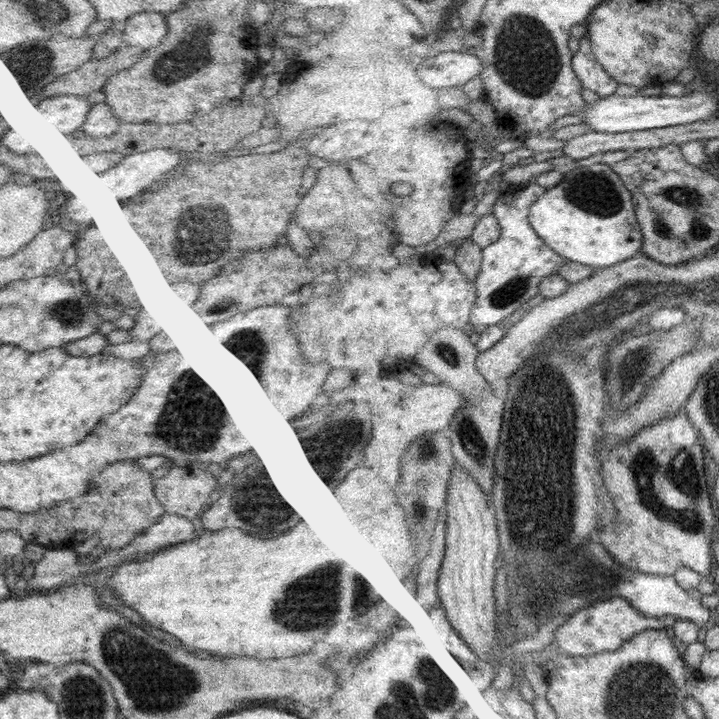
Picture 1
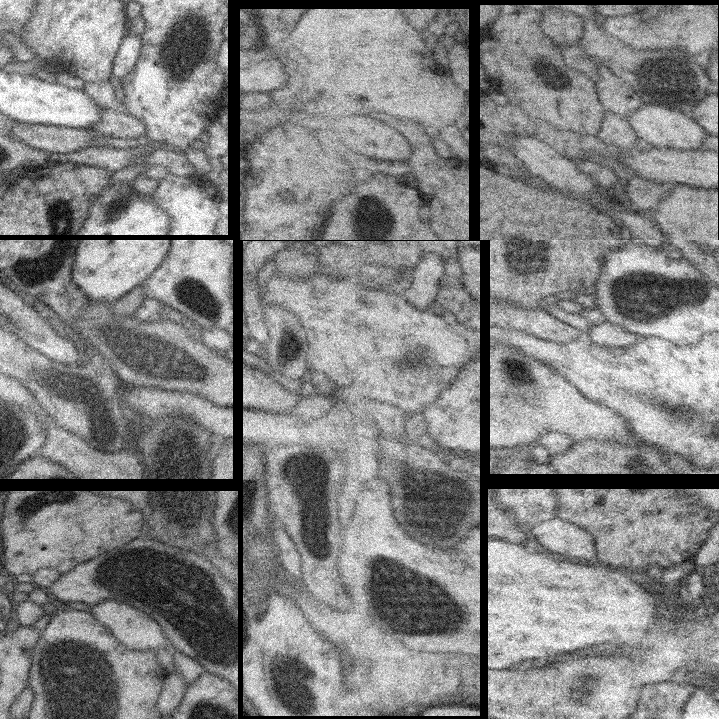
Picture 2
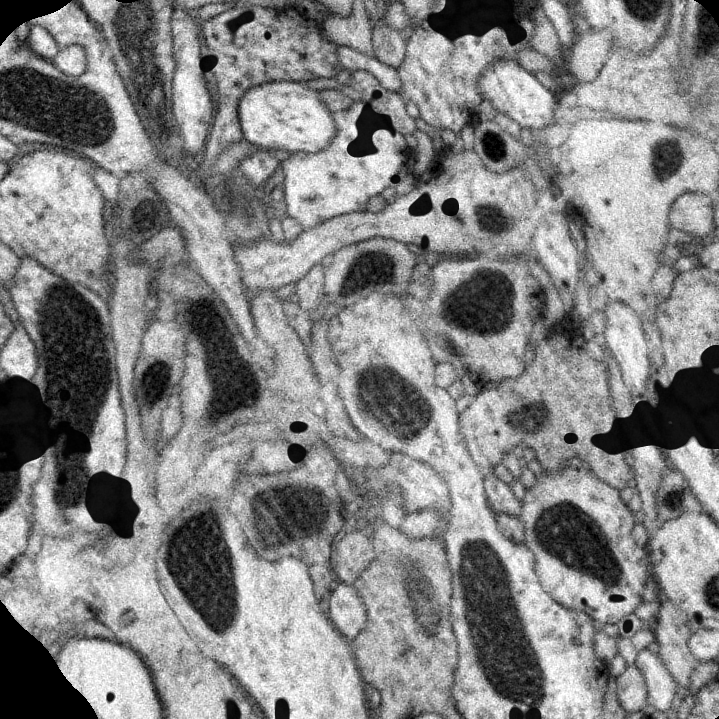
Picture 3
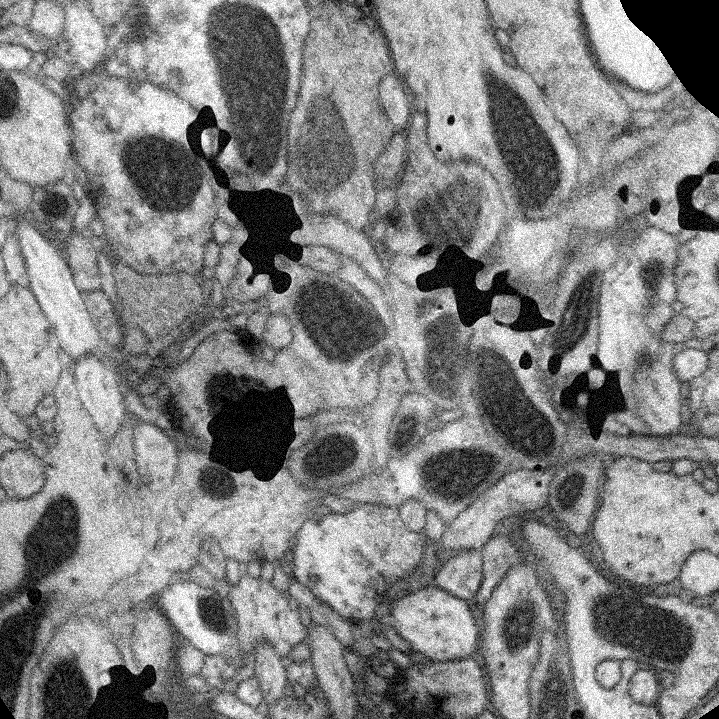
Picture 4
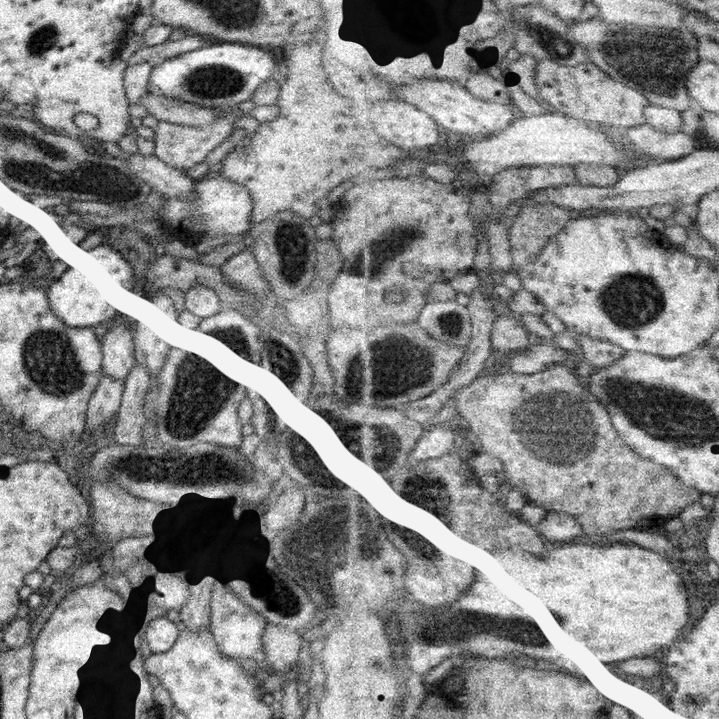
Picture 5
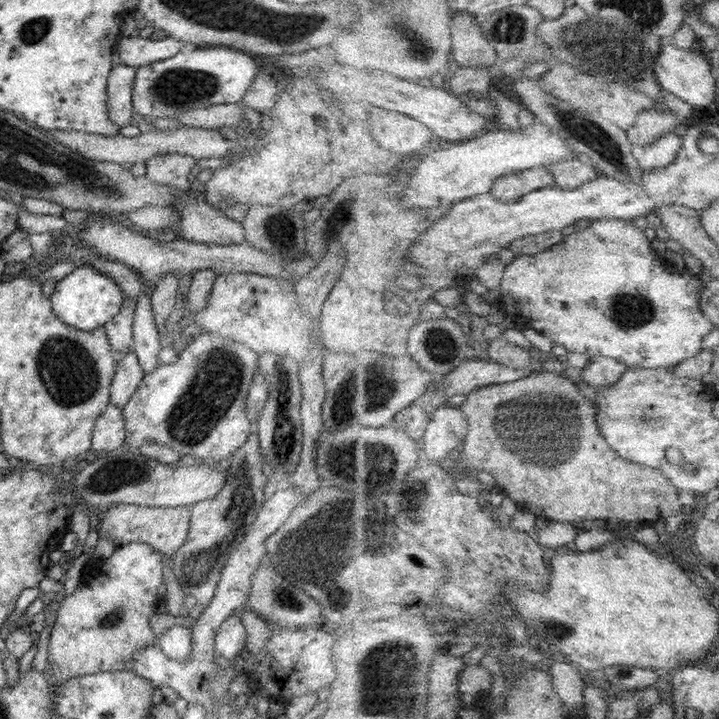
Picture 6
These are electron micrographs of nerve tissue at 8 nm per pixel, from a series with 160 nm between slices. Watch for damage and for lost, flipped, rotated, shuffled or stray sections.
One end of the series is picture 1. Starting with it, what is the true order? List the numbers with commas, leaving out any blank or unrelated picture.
1, 2, 3, 4, 5, 6

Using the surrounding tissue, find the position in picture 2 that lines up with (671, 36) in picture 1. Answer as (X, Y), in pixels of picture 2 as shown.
(40, 19)

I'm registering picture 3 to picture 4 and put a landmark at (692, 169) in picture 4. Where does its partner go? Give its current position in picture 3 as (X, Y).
(39, 576)

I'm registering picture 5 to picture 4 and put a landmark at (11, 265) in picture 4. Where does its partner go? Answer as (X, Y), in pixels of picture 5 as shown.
(650, 125)

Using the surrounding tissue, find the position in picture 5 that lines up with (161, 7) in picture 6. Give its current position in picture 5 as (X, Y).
(173, 7)

